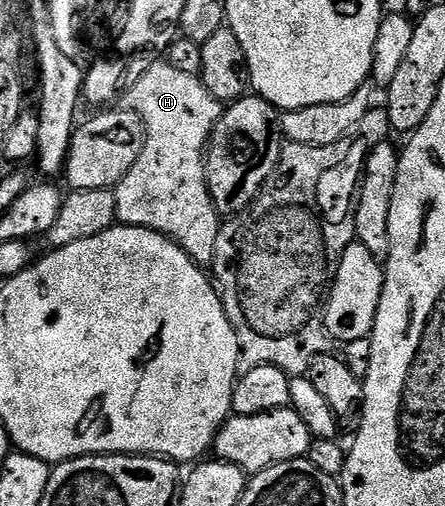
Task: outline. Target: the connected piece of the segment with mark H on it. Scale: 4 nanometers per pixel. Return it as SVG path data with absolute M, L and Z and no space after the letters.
M169 60L154 61L142 74L138 77L138 82L134 86L127 88L124 93L125 104L134 112L140 115L140 119L146 128L146 138L144 139L144 151L140 151L140 159L136 159L136 163L132 163L132 171L128 171L128 175L114 189L114 198L116 199L116 211L118 212L118 221L124 225L132 227L144 227L151 229L157 233L162 233L166 237L170 237L180 246L185 253L190 256L196 264L203 267L213 266L214 256L216 255L216 235L220 228L220 214L218 208L212 203L212 195L208 191L208 183L206 182L206 144L210 142L212 131L216 127L216 123L222 117L224 112L223 102L210 94L208 87L204 87L201 76L193 77L184 71L177 70L176 67L170 65Z

